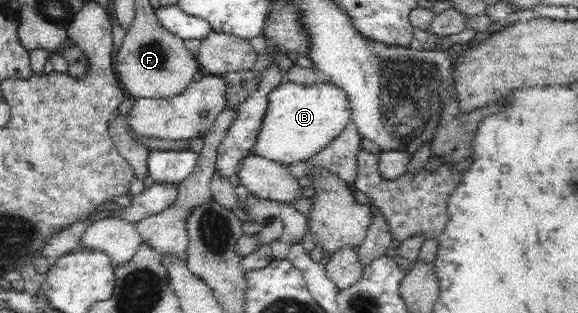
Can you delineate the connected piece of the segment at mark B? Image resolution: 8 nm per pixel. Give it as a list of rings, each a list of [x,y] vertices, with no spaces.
[[[282,80],[267,93],[267,109],[263,115],[262,131],[255,137],[250,155],[263,156],[282,166],[309,161],[338,138],[351,122],[346,92],[324,80],[310,86]]]

